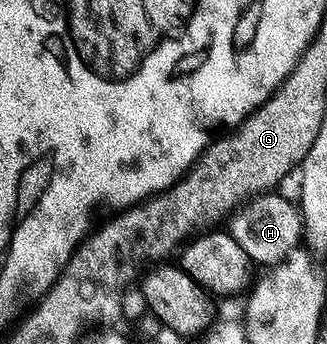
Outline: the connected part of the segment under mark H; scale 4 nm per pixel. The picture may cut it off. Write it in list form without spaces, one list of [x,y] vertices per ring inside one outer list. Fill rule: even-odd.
[[[267,192],[255,195],[244,202],[229,217],[229,234],[240,244],[252,263],[271,268],[283,261],[290,252],[299,247],[304,231],[302,215],[297,205],[279,192]]]

